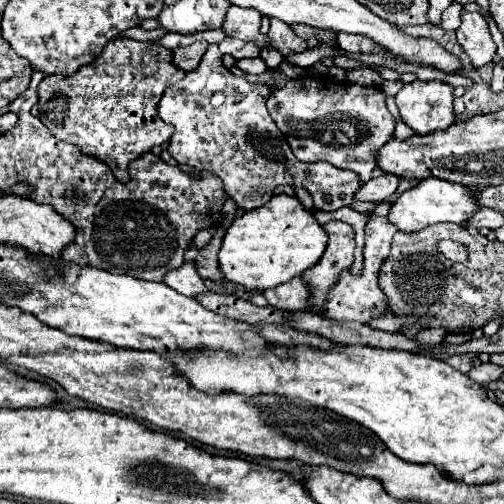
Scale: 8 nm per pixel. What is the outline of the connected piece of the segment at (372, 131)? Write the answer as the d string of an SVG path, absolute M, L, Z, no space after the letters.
M330 76L290 80L284 88L272 90L266 106L298 160L330 160L338 168L356 172L360 184L370 180L376 168L374 152L392 138L396 124L380 88L338 82Z

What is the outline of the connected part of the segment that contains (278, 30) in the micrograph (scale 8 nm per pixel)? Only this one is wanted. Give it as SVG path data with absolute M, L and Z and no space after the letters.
M274 17L270 19L270 32L268 32L268 38L270 38L270 46L280 50L284 56L292 54L292 52L300 52L306 48L306 42L302 38L298 38L288 24L282 24L282 20Z

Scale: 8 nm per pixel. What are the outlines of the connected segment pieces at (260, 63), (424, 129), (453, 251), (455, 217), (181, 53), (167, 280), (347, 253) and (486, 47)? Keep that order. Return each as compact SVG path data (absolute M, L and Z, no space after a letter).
M244 58L235 62L235 66L248 74L262 74L266 70L266 64L262 58Z
M410 82L396 94L396 106L404 124L416 134L446 130L454 122L452 86L444 82Z
M442 240L442 244L438 244L438 252L446 254L446 258L450 260L456 260L456 262L462 262L466 260L466 248L462 248L462 244L458 242L452 242L452 240Z
M428 178L422 180L420 184L416 184L414 188L402 192L398 196L398 200L392 204L390 212L388 212L388 220L390 224L394 224L400 232L406 234L414 234L420 232L426 226L432 224L440 224L440 222L454 222L454 224L462 224L466 222L474 212L478 210L476 200L472 198L470 190L466 190L460 184L452 184L446 180L438 180L438 178Z
M194 42L192 46L176 48L176 50L174 50L174 64L176 64L178 68L182 68L184 72L194 70L194 68L200 64L200 58L204 56L206 48L208 48L206 42Z
M184 262L180 268L174 268L170 270L166 276L164 276L164 284L168 284L170 288L174 288L176 292L180 294L186 294L186 296L192 296L192 294L200 294L204 292L204 282L200 278L200 274L196 272L194 264L192 262Z
M328 222L322 226L328 232L328 246L324 256L314 268L308 268L302 274L302 280L310 288L308 308L314 314L322 314L322 304L326 302L330 288L338 284L340 272L350 268L354 262L354 230L346 222Z
M478 12L462 14L462 26L456 30L456 36L458 44L470 56L474 68L490 64L496 56L496 44L490 38L488 24Z

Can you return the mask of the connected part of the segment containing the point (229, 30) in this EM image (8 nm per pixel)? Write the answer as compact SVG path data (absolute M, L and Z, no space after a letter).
M230 6L222 30L226 36L240 38L240 40L250 40L256 42L260 48L264 48L264 36L258 32L260 30L260 12L254 12L252 8L238 8Z

